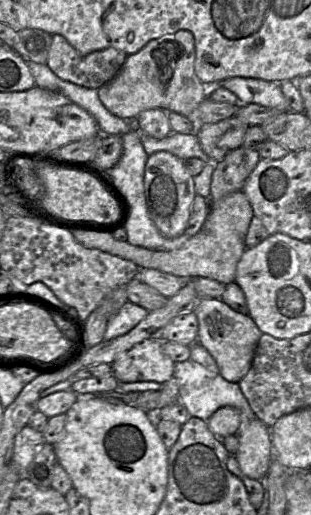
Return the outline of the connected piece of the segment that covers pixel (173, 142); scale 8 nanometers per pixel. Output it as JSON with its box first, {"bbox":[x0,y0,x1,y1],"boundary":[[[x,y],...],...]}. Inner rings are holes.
{"bbox":[141,132,211,163],"boundary":[[[172,132],[163,139],[155,139],[141,133],[141,142],[148,156],[159,151],[167,151],[181,160],[195,157],[201,159],[204,163],[211,162],[202,150],[195,134]]]}

